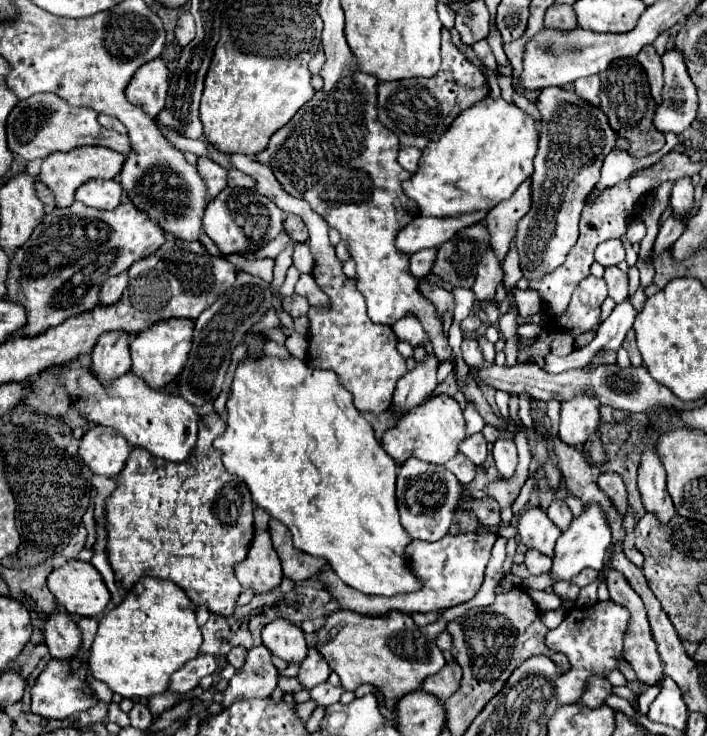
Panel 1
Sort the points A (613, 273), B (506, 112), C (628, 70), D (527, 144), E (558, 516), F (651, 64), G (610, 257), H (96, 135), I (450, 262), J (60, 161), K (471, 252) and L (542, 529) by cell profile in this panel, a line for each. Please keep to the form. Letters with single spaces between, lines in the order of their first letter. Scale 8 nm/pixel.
A
B D
C
E
F
G
H
I K
J
L

